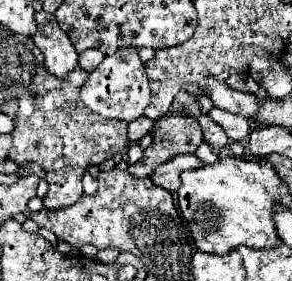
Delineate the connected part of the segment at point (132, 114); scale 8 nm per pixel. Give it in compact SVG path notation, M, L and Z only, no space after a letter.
M119 48L117 54L105 56L105 60L89 74L87 82L81 86L81 100L99 116L133 122L143 116L149 106L149 80L143 62L137 56L135 48Z

